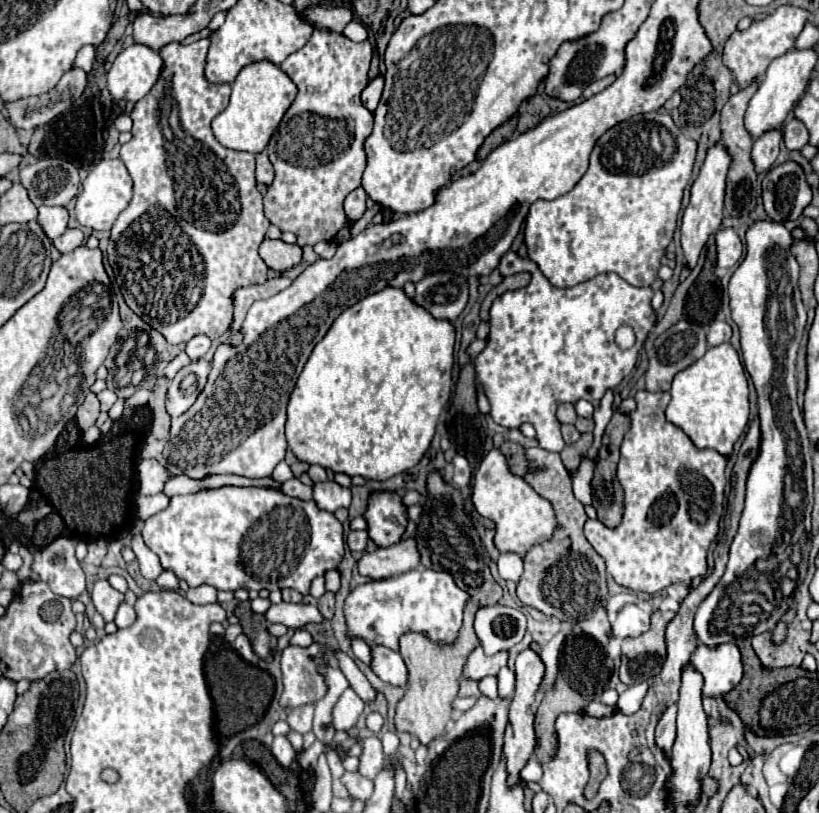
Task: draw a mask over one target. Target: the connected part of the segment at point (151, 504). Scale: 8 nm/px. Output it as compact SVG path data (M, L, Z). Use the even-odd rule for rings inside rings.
M158 493L154 497L136 497L134 499L134 513L138 521L146 521L148 517L152 517L154 513L166 509L166 505L170 503L170 499L164 493Z

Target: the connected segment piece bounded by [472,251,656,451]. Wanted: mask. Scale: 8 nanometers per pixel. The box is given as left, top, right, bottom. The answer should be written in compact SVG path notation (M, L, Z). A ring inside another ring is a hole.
M508 251L500 259L500 273L534 271L532 281L516 291L506 291L496 297L490 307L490 333L486 349L472 361L476 371L476 381L484 385L486 397L490 399L490 417L494 423L506 429L518 429L522 423L532 423L538 433L538 445L546 451L562 451L564 439L560 435L560 423L556 419L558 403L576 403L578 399L594 401L602 399L608 389L614 389L628 377L636 365L638 351L642 349L650 329L656 325L656 311L650 301L654 291L650 287L634 287L620 279L616 273L598 275L586 283L570 289L554 287L530 259L518 257L516 251ZM628 325L636 333L636 343L630 349L620 349L614 343L614 333L618 327Z

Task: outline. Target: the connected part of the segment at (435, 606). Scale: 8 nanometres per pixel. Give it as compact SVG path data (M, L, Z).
M412 569L400 577L366 581L350 591L344 601L346 635L348 639L364 639L366 643L384 645L399 651L399 639L406 631L428 633L432 641L452 643L462 625L462 611L466 605L466 593L454 585L454 579L446 571Z

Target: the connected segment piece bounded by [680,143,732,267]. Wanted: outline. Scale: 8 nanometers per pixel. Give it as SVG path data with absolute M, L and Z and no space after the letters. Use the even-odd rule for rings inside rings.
M716 143L708 149L706 159L700 167L700 173L690 189L690 203L684 209L684 217L682 217L682 249L686 255L686 265L694 267L698 261L698 255L702 251L702 247L706 245L708 237L712 233L716 233L720 229L722 223L722 211L724 211L724 187L726 187L726 173L730 167L730 153L724 145Z

